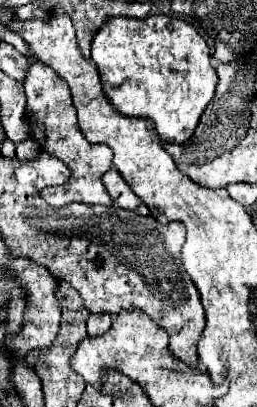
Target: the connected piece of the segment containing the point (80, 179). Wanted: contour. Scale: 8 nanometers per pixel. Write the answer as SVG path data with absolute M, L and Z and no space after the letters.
M39 60L29 66L29 74L25 76L26 111L29 116L39 118L45 124L47 142L43 144L43 150L57 156L71 168L71 178L63 186L45 188L41 196L51 204L53 208L65 206L69 202L89 202L89 204L111 204L111 198L101 182L103 174L113 166L113 150L109 146L101 144L89 144L85 136L81 136L79 124L77 124L77 112L71 102L69 84L59 78L47 64L41 64Z

